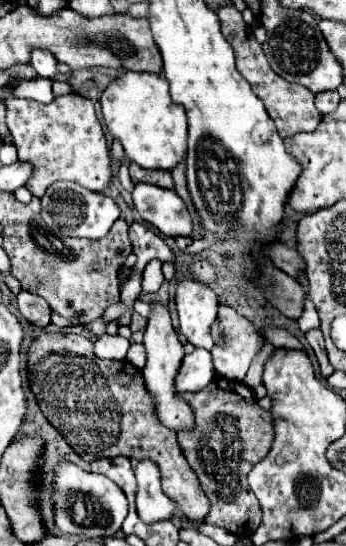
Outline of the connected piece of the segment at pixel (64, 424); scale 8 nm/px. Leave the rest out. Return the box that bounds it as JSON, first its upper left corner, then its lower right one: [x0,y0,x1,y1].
[29,334,209,530]

